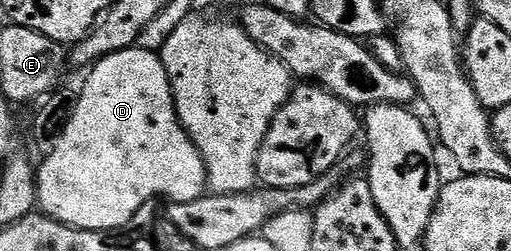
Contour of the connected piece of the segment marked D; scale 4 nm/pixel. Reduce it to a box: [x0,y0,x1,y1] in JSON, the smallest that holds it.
[37,48,207,230]

